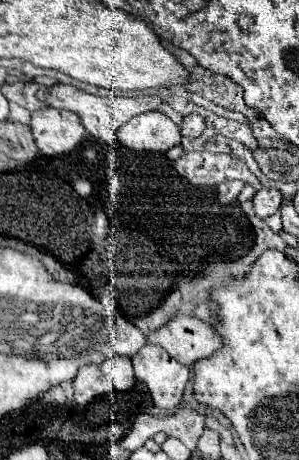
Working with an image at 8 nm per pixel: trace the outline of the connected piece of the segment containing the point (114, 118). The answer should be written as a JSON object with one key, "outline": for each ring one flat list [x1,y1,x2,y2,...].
{"outline":[[56,84,52,86,52,92,50,88,46,90,38,90,36,94,42,102,46,102,48,106,52,108,66,108,66,110,72,110,80,116,84,128,92,134,96,139,104,142,110,142,114,145,117,142,116,132,120,126,124,126,130,118,138,116,138,114,144,114,144,112,150,112,150,110,156,110,160,104,162,104,162,98,160,96,136,96,136,98,124,98,124,96,94,96,94,94,86,94,74,86,66,86,66,84]]}

